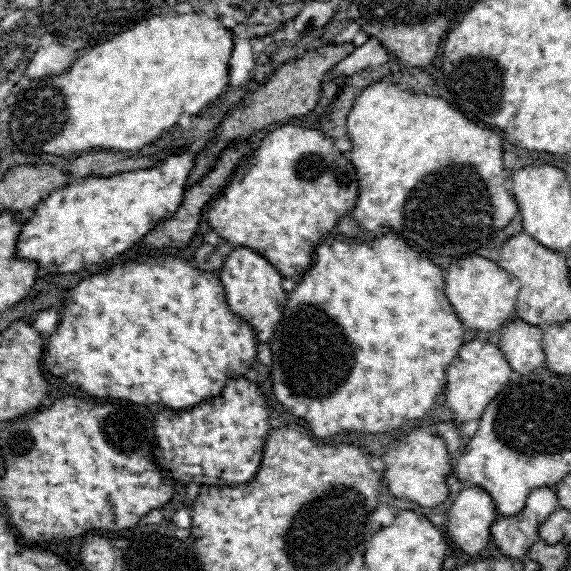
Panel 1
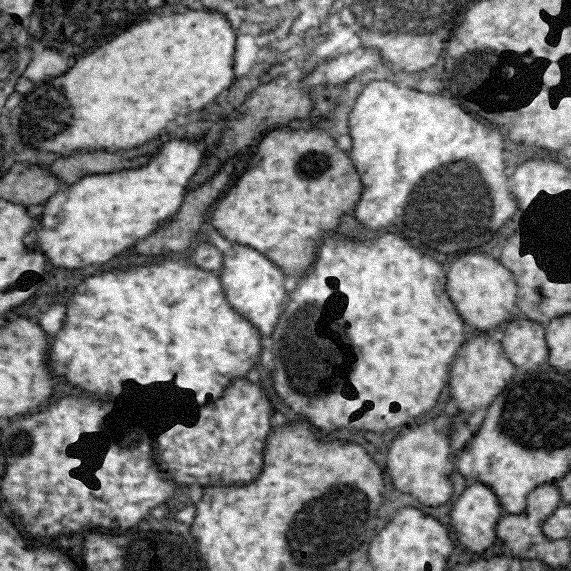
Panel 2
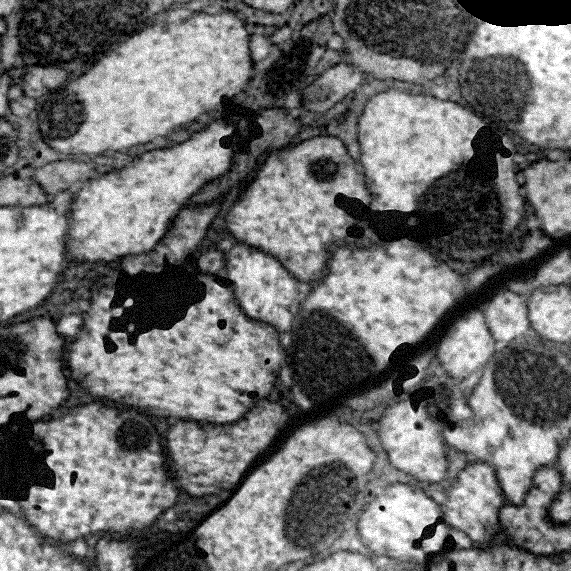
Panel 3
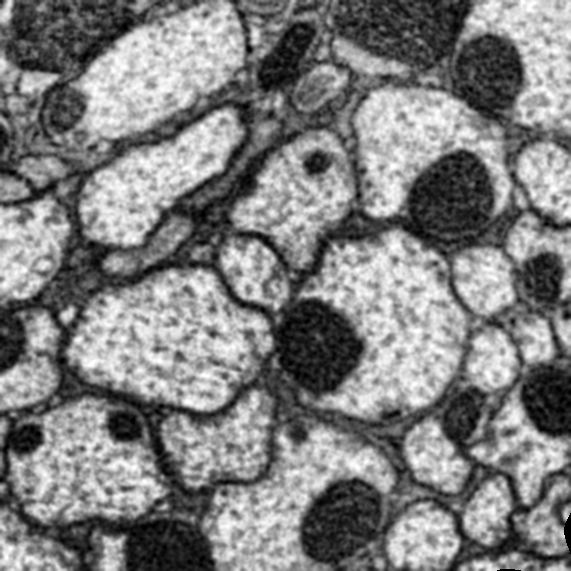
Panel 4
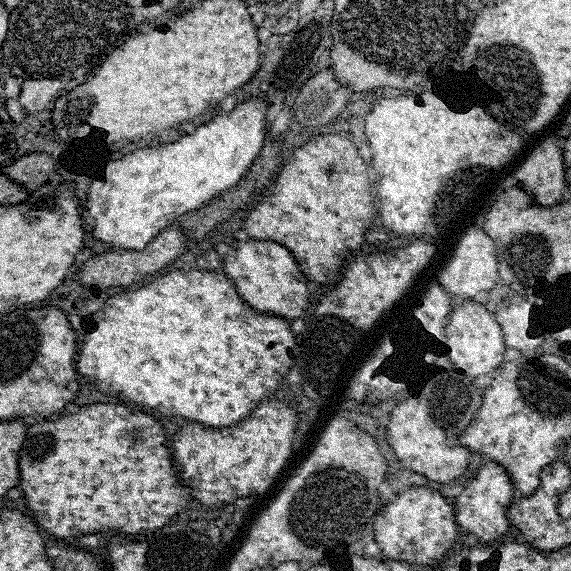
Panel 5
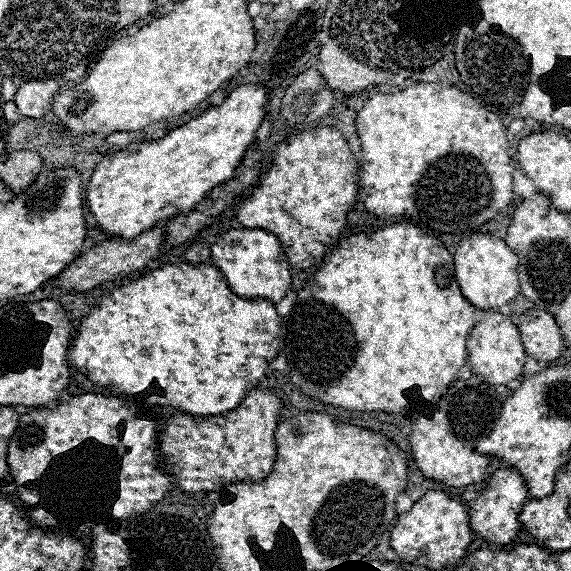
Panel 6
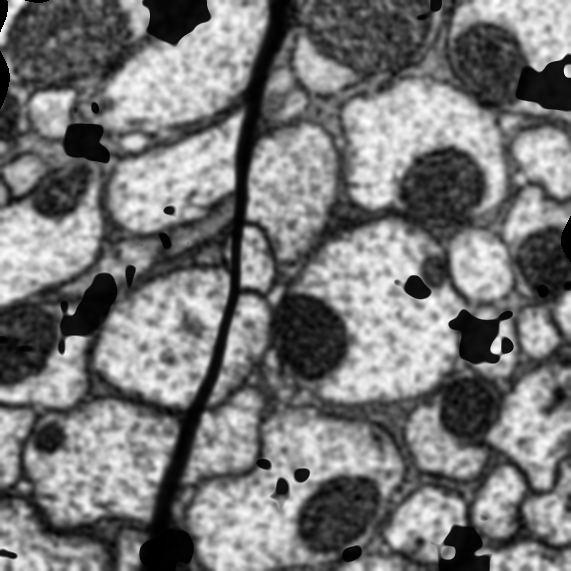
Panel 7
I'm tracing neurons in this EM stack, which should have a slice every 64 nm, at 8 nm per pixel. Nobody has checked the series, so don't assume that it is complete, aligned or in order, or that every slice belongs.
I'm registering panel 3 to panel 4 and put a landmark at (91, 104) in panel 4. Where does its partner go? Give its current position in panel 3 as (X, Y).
(96, 109)

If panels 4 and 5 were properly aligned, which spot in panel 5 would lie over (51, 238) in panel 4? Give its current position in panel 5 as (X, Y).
(55, 241)

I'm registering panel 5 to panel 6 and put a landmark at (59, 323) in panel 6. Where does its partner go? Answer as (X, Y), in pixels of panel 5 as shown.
(68, 330)

